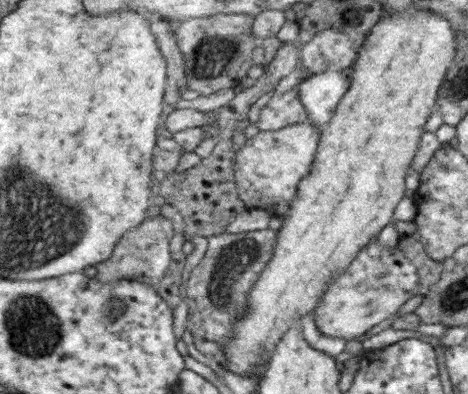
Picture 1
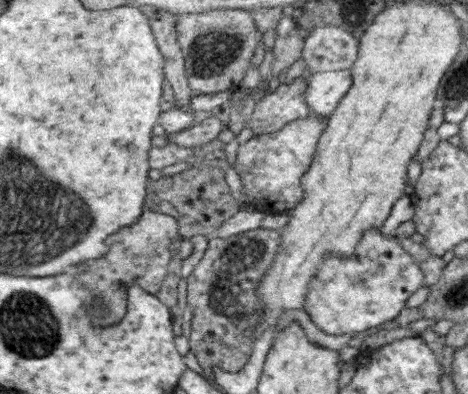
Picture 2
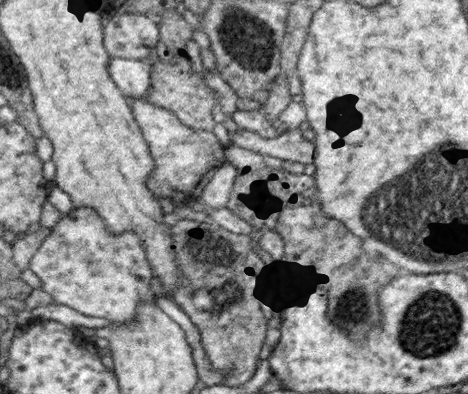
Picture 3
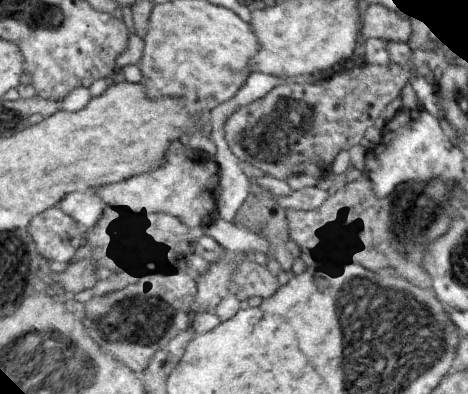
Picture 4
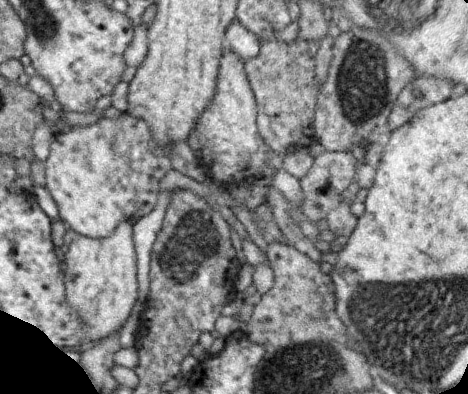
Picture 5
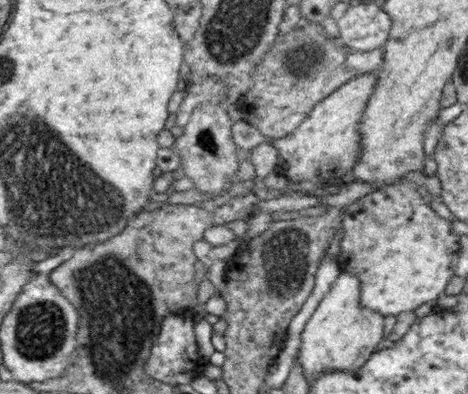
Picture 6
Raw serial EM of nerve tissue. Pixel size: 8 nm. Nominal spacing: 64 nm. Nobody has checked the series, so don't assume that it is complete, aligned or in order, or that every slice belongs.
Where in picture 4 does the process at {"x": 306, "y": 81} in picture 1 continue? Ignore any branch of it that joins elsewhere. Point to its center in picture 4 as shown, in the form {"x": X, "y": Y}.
{"x": 83, "y": 206}

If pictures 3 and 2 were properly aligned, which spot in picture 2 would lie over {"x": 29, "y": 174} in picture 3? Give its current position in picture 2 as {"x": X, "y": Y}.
{"x": 429, "y": 188}

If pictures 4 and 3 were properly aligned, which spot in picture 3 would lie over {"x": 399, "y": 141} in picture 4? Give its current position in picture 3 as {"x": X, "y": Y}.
{"x": 295, "y": 348}

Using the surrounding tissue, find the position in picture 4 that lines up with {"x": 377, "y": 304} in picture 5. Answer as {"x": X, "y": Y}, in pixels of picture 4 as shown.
{"x": 355, "y": 309}

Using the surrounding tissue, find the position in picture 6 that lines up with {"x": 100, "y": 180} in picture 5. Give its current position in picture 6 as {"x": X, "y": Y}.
{"x": 396, "y": 261}

